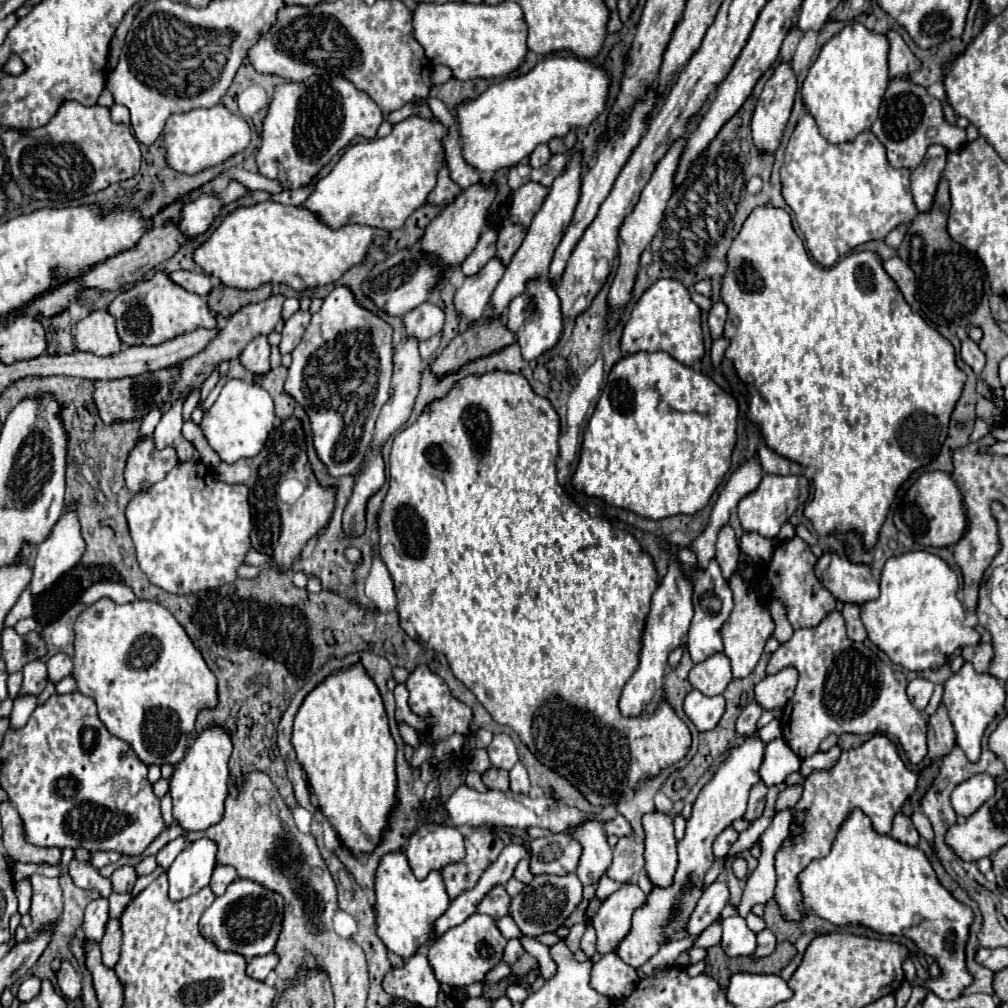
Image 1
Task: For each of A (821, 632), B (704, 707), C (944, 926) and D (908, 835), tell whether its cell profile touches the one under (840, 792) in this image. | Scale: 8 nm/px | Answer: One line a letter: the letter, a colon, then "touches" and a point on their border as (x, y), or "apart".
A: touches (896, 744)
B: apart
C: touches (830, 849)
D: touches (893, 820)

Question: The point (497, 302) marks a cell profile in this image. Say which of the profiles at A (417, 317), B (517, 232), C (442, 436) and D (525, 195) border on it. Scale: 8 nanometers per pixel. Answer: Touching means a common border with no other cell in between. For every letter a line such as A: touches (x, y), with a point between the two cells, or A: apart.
A: apart
B: touches (517, 248)
C: apart
D: touches (538, 209)

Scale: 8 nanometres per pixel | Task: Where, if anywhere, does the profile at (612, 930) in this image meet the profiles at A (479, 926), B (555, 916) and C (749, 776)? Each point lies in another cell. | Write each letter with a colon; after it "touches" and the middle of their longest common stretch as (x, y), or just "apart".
A: apart
B: apart
C: touches (631, 923)

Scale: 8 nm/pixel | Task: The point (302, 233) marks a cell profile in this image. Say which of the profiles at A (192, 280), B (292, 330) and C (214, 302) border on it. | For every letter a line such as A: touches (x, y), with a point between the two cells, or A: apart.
A: touches (206, 273)
B: apart
C: touches (241, 288)

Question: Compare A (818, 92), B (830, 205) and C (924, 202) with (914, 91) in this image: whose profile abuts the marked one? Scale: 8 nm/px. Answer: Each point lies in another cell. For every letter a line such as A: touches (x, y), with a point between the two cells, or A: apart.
A: touches (880, 103)
B: touches (886, 153)
C: touches (926, 151)

